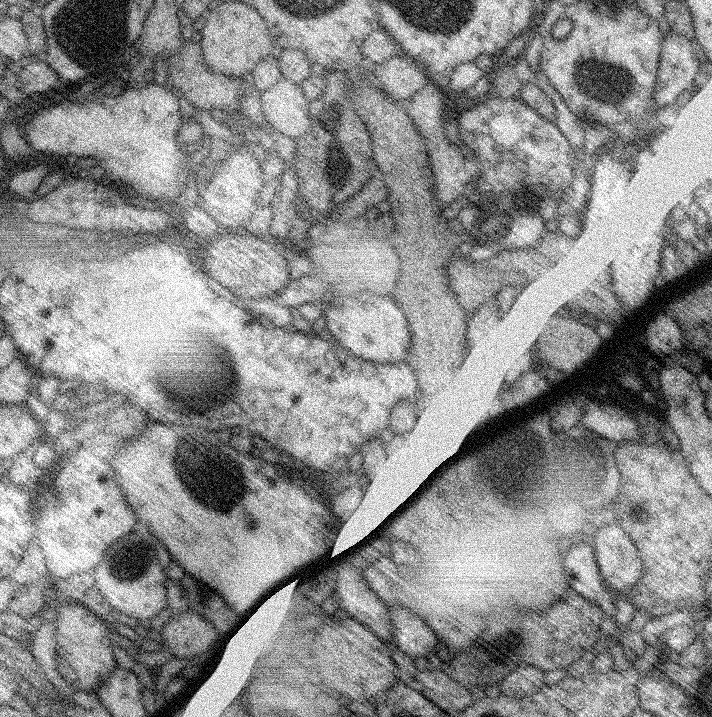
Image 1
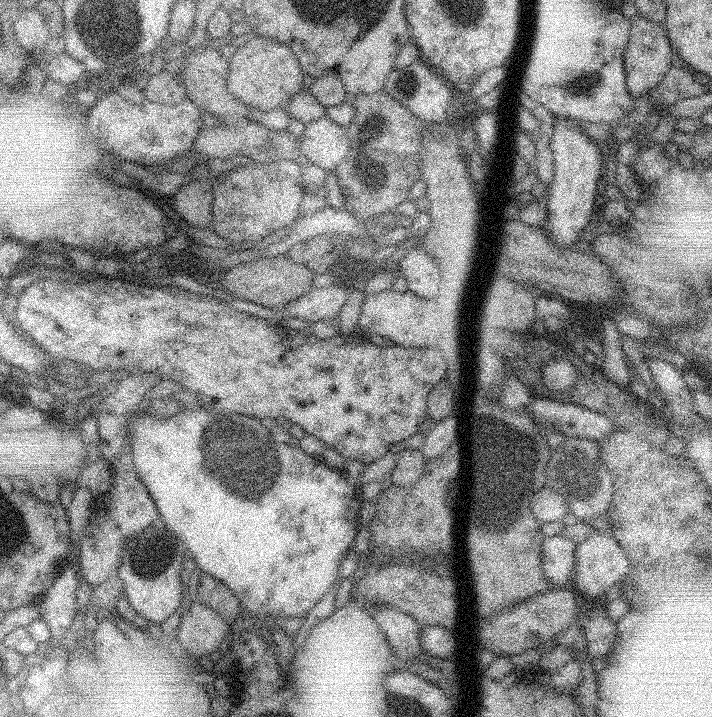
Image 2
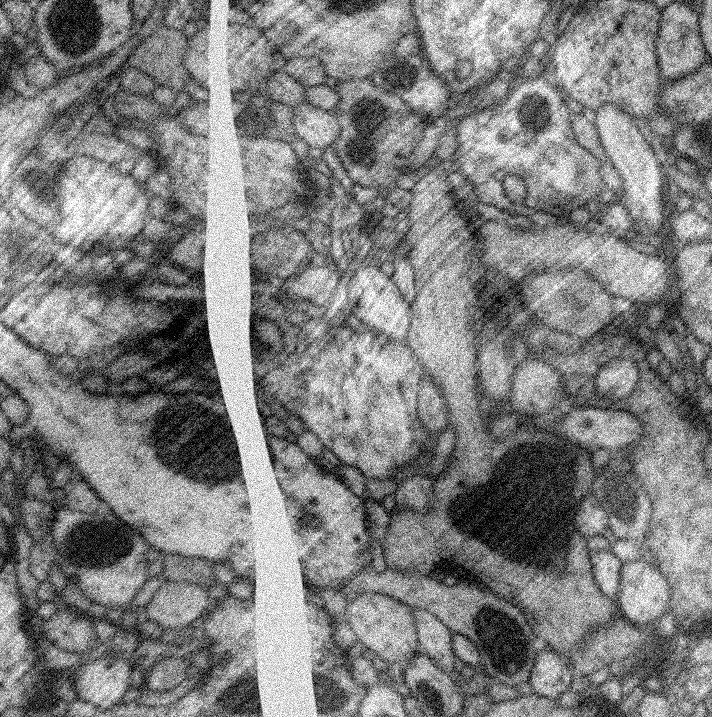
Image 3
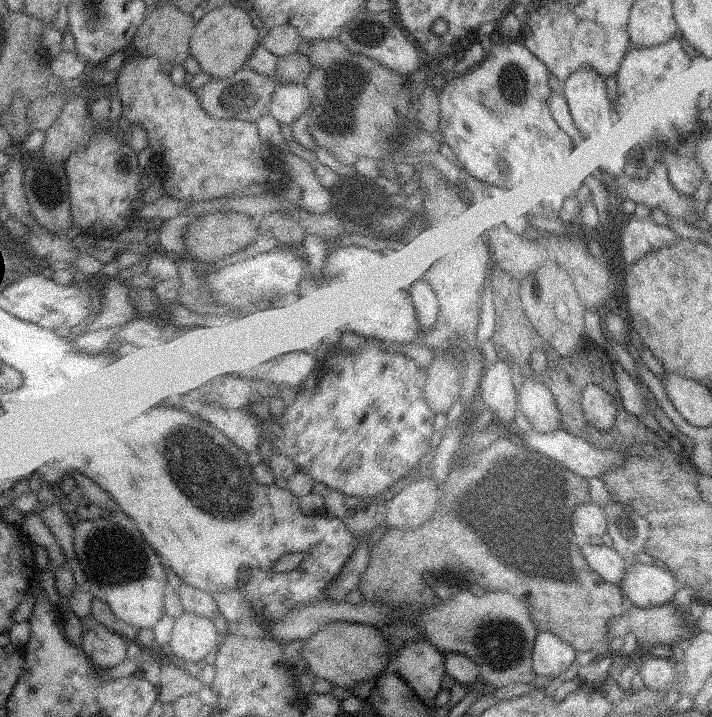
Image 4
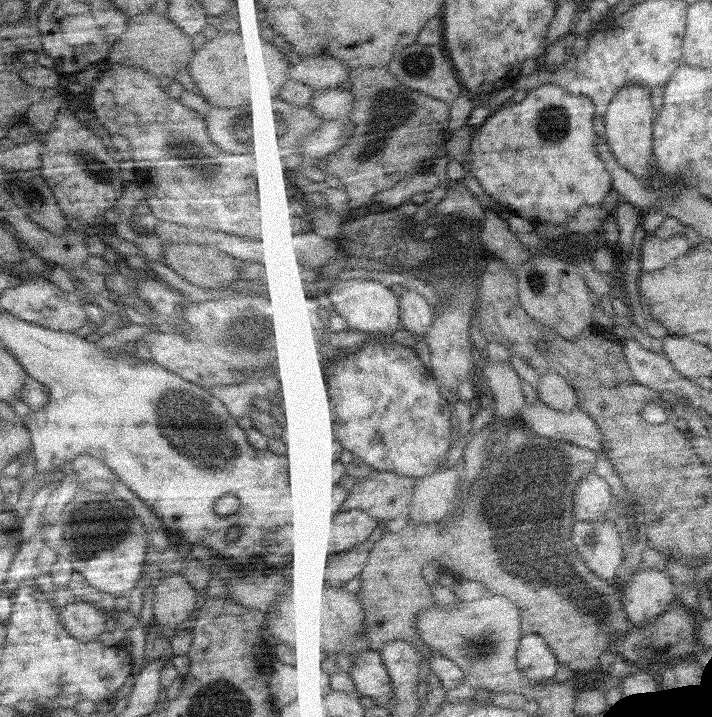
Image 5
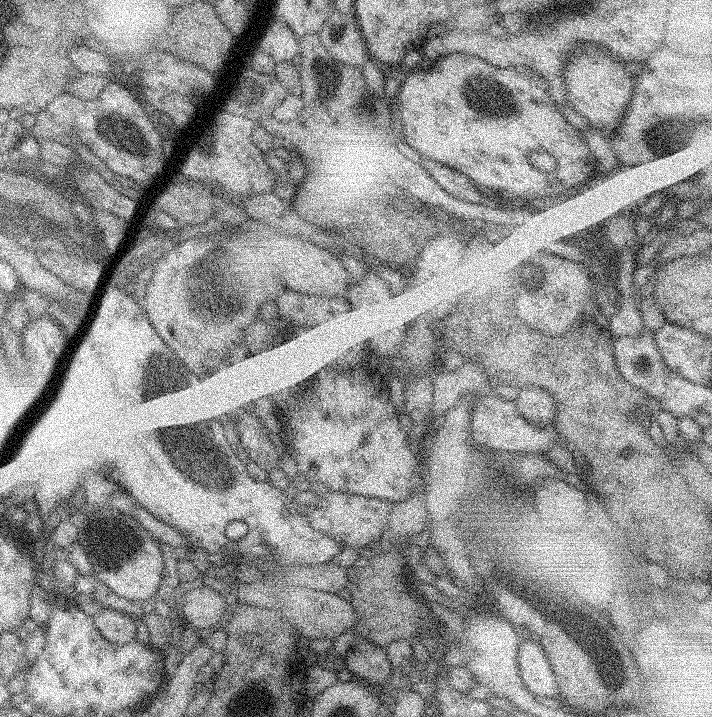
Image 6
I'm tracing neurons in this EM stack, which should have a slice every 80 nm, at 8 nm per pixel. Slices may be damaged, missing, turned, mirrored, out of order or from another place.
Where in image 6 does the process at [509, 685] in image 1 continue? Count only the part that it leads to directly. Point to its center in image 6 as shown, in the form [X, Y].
[536, 676]

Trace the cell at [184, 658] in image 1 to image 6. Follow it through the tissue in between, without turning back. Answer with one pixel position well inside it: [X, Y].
[203, 607]

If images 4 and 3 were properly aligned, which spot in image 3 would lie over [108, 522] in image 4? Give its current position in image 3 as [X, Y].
[86, 510]

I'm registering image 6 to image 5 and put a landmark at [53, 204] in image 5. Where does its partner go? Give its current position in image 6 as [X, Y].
[95, 172]

